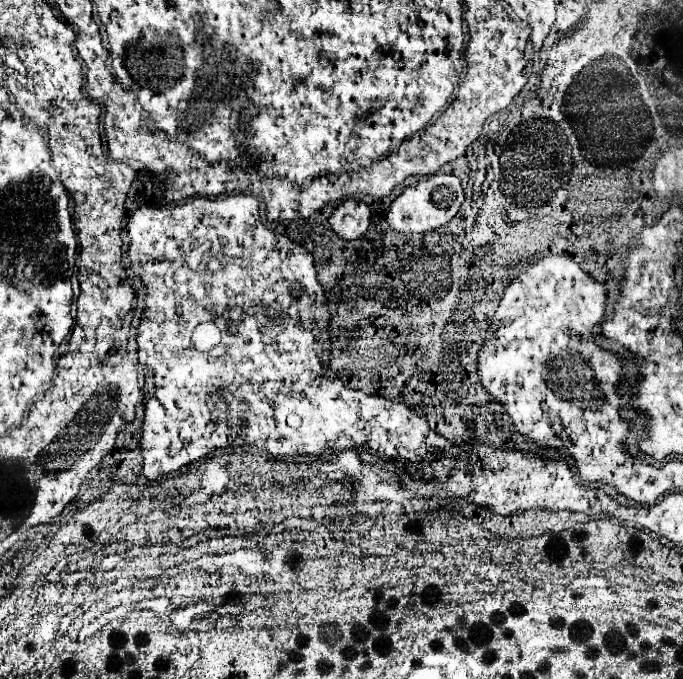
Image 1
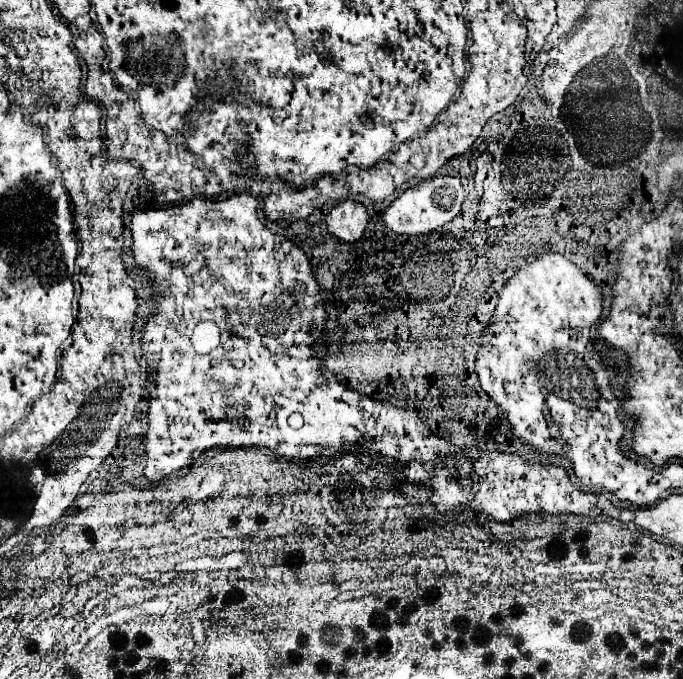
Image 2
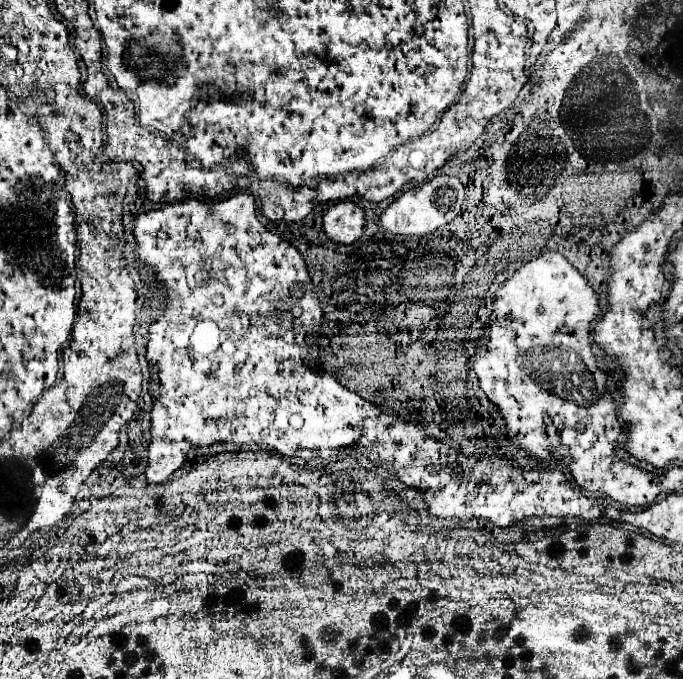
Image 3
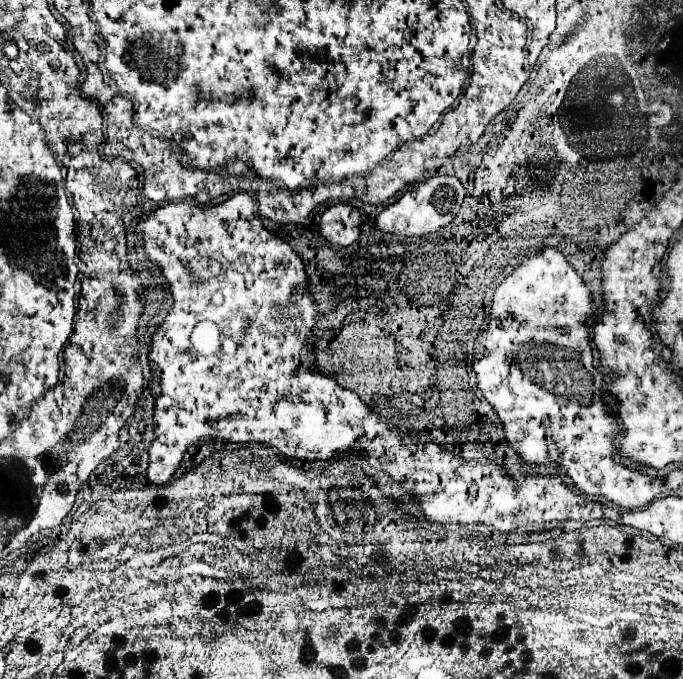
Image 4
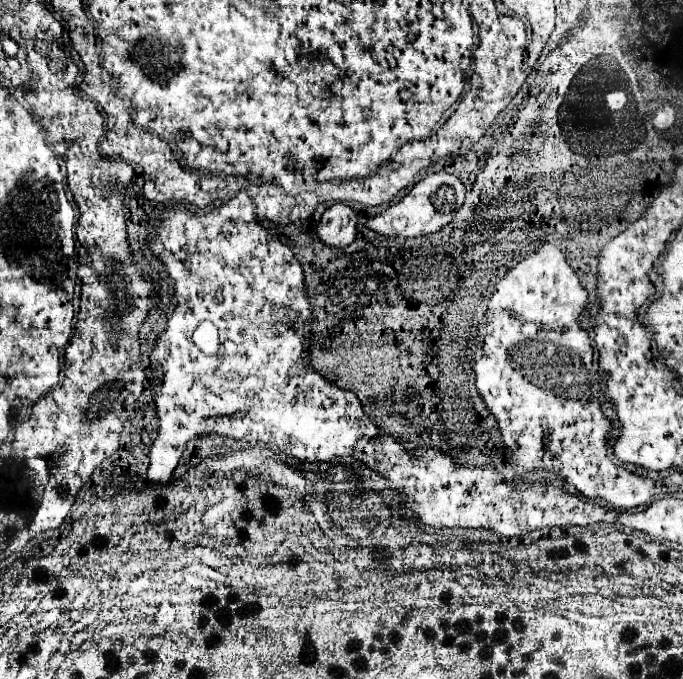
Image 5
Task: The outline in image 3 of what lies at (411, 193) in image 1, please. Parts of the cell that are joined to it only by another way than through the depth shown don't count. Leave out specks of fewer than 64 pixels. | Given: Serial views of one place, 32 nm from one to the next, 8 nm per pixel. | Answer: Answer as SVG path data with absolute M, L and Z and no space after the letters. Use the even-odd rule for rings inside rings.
M436 175L410 190L406 190L398 200L394 200L380 216L380 224L394 232L404 236L426 236L440 226L452 222L456 214L460 212L464 200L464 186L458 178L448 175Z

